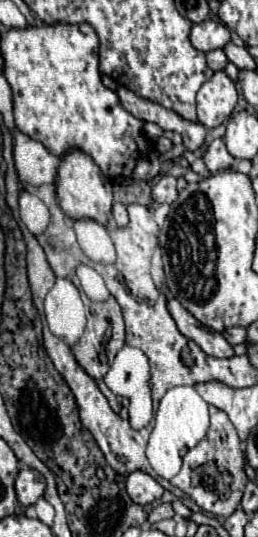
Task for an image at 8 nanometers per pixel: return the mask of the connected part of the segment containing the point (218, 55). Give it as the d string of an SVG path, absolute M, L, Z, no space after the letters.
M215 49L215 51L209 51L207 53L207 65L213 69L213 71L219 71L227 65L227 57L221 49Z

